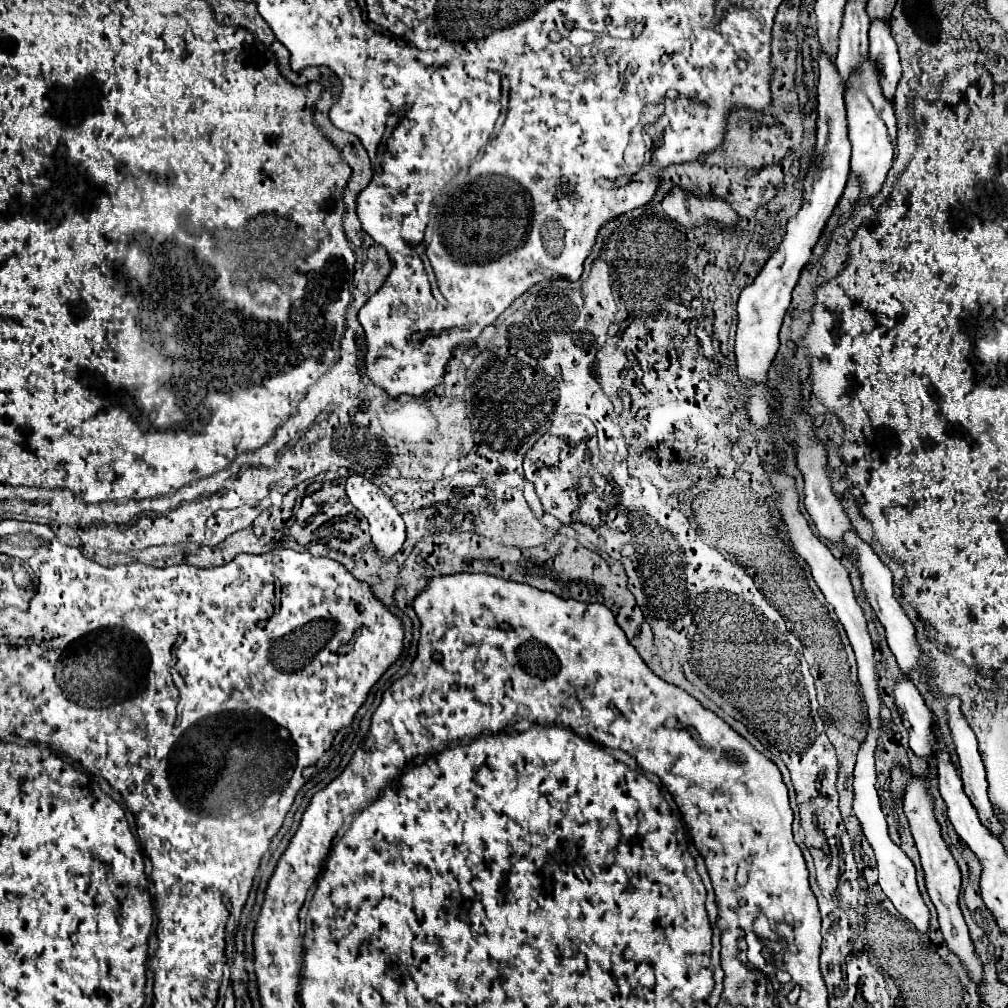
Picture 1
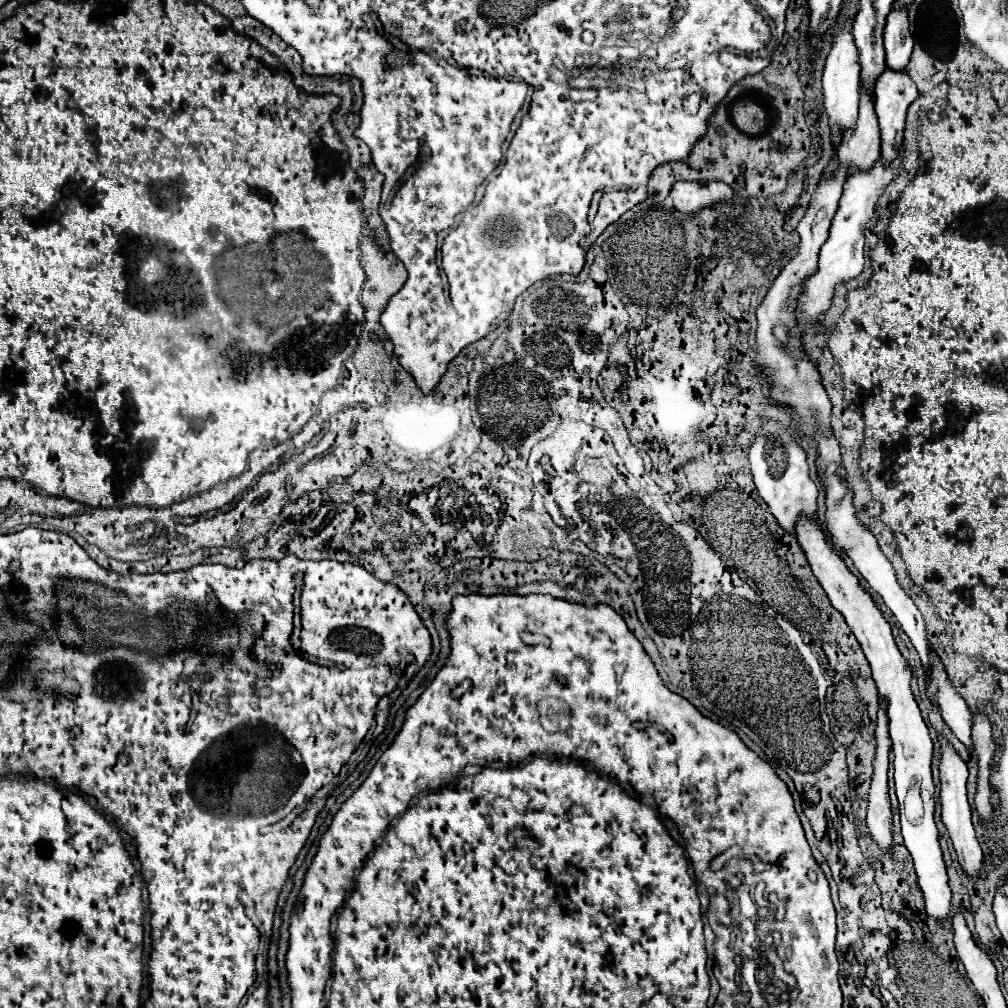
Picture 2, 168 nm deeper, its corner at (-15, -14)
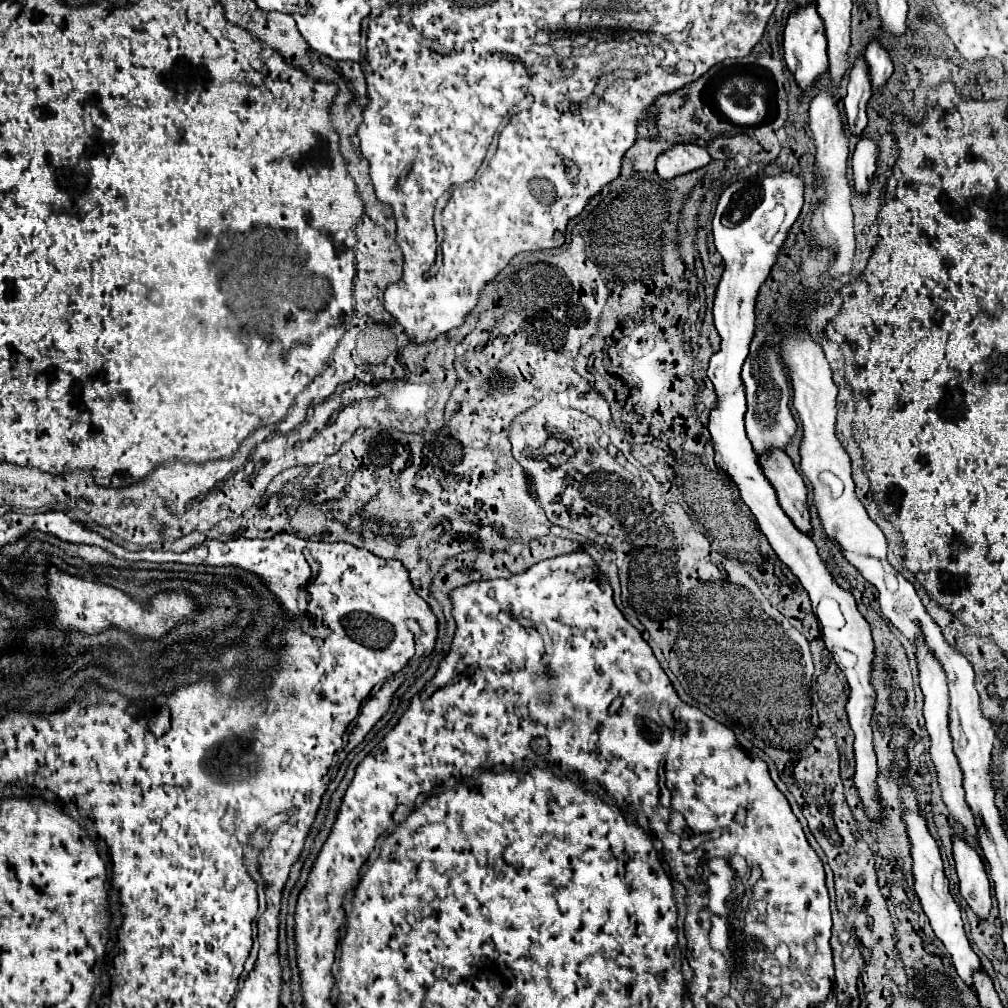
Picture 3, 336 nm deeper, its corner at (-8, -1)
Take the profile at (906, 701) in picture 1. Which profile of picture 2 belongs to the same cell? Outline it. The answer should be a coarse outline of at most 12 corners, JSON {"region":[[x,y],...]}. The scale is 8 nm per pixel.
{"region":[[942,743],[942,821],[962,871],[984,865],[966,799],[966,763]]}

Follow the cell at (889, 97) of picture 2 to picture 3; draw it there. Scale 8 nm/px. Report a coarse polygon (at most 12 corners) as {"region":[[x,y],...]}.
{"region":[[861,138],[853,152],[853,178],[865,194],[877,170],[879,144]]}

